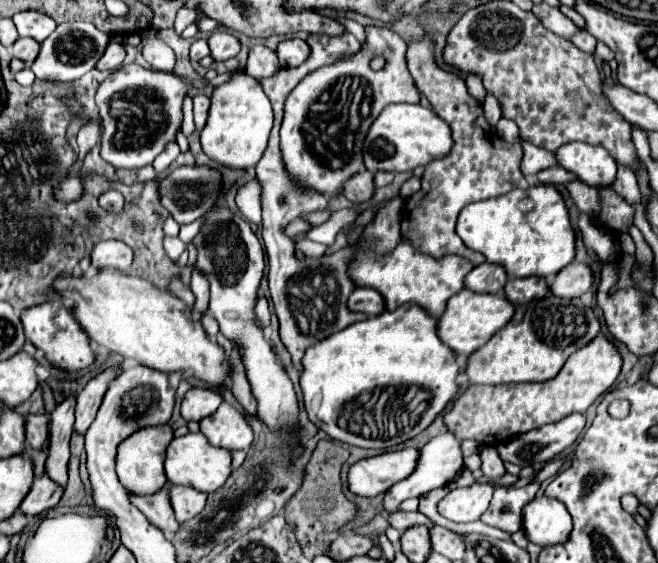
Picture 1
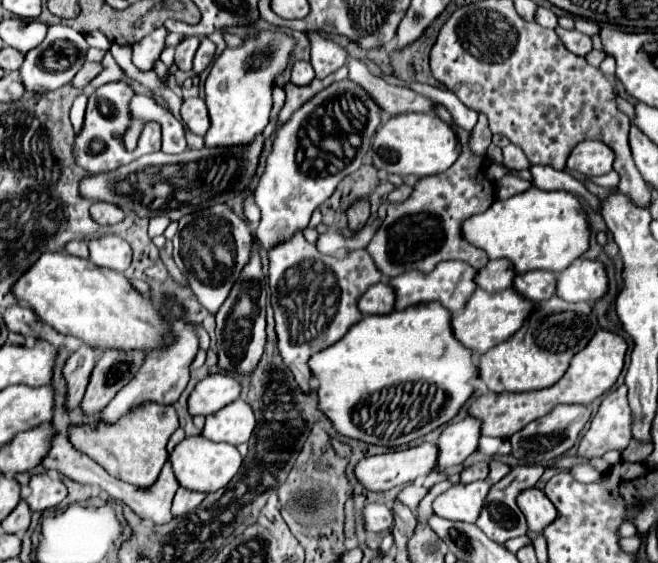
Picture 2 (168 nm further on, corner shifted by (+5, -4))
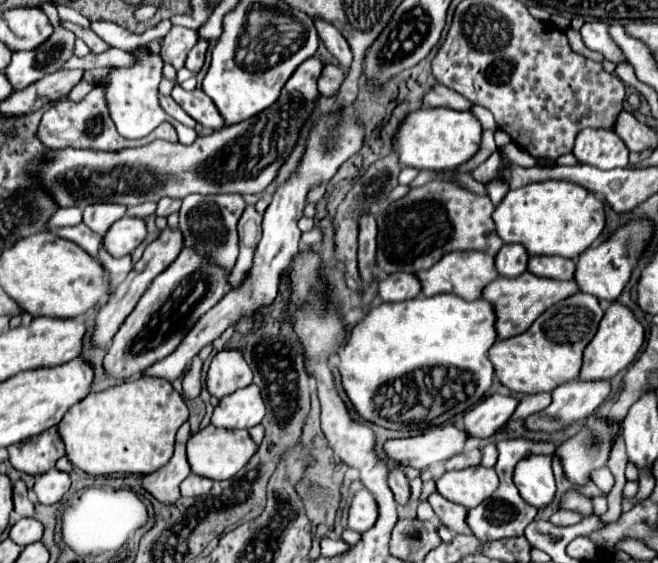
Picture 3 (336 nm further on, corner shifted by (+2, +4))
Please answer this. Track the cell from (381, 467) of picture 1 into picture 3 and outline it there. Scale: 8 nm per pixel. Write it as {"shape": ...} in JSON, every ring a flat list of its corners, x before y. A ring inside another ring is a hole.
{"shape":[[440,425,427,428,420,436,388,440,384,444,384,454,394,458,402,466,414,466,418,470,430,464,444,462,464,450,470,436,455,425]]}

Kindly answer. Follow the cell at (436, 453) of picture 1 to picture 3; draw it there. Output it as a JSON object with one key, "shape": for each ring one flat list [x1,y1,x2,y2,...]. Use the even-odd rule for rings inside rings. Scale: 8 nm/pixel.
{"shape":[[490,394,464,414,464,430,472,438,488,438,510,420,518,404,516,394]]}

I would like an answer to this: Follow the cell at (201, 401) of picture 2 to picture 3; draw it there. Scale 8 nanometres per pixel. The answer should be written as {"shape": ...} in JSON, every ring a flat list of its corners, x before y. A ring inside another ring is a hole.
{"shape":[[222,350,212,358,206,378,212,396,224,398,248,384,252,384,252,372,238,350]]}

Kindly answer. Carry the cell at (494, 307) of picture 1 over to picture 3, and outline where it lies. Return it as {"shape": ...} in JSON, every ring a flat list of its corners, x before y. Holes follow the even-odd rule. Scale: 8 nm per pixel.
{"shape":[[524,272,522,276,516,278,496,278,484,288,482,298,486,298,490,304,494,304,496,310,496,332,498,338,512,338,530,328,530,324,552,304,570,298,578,292,576,280,542,280,538,276,530,276,530,272]]}

